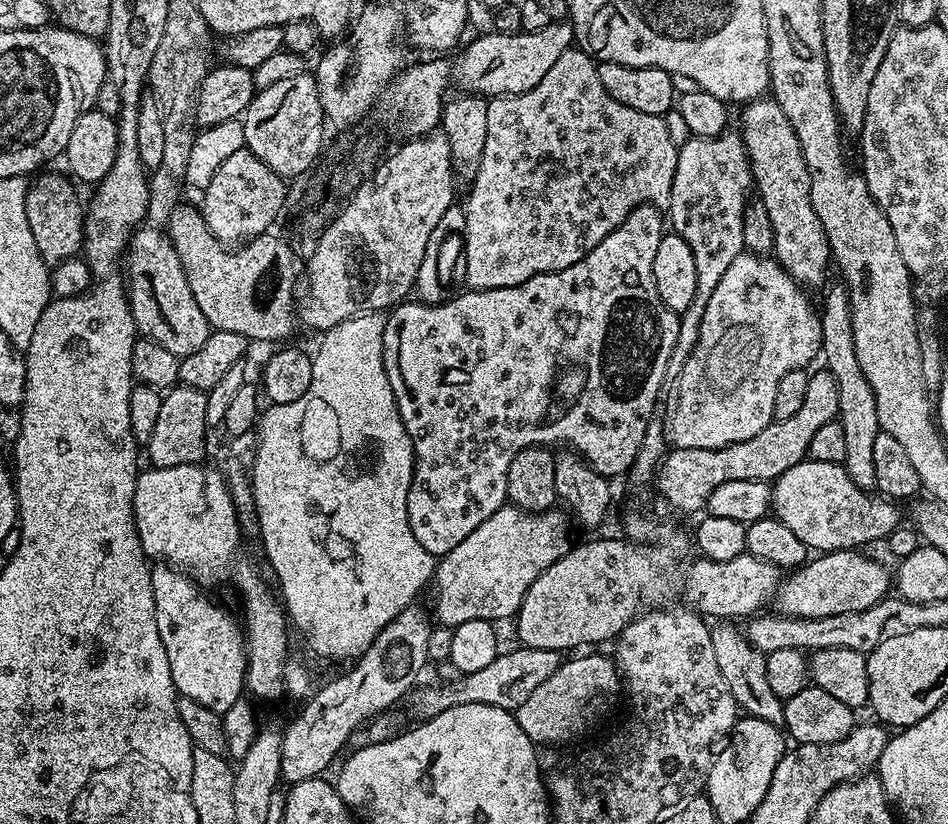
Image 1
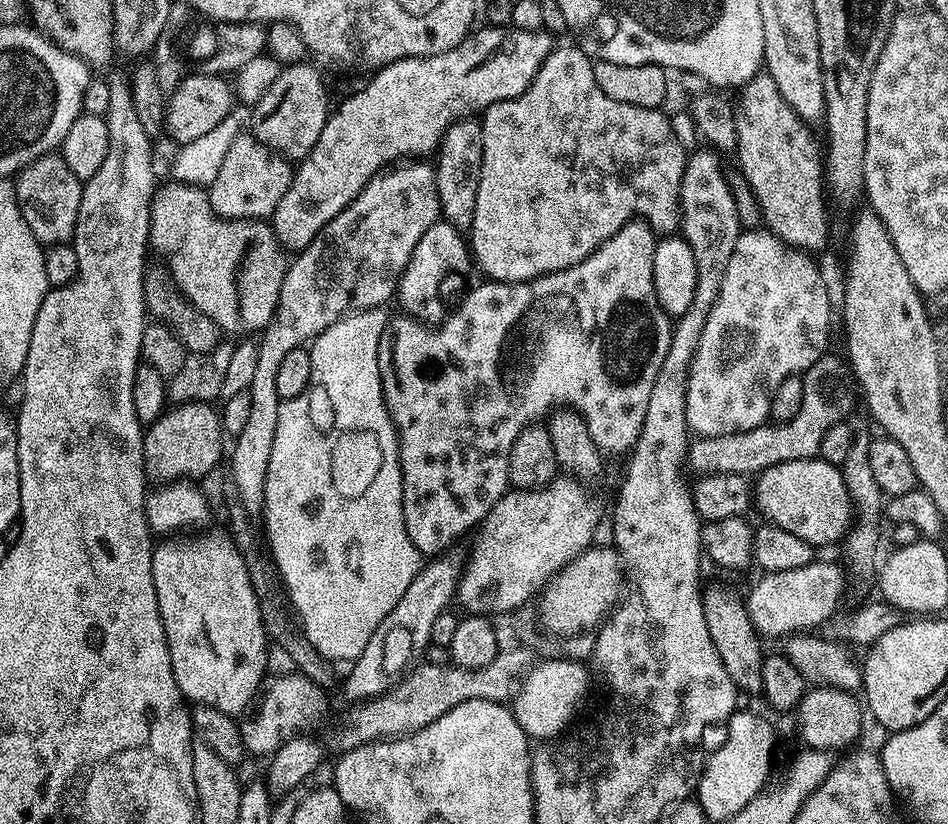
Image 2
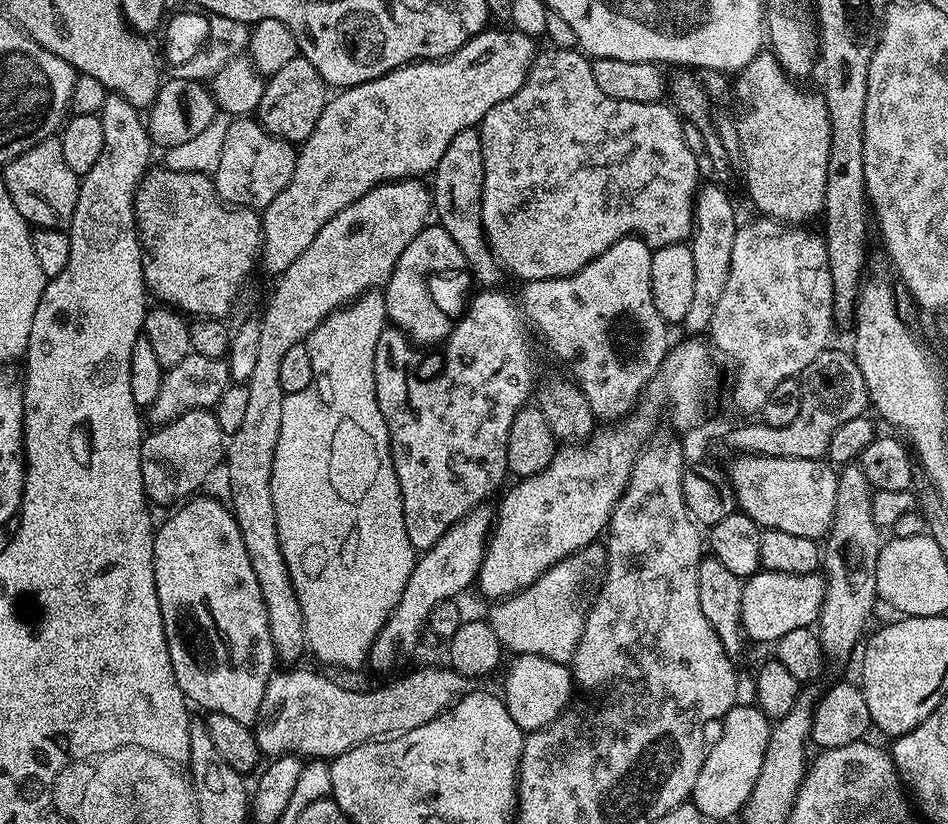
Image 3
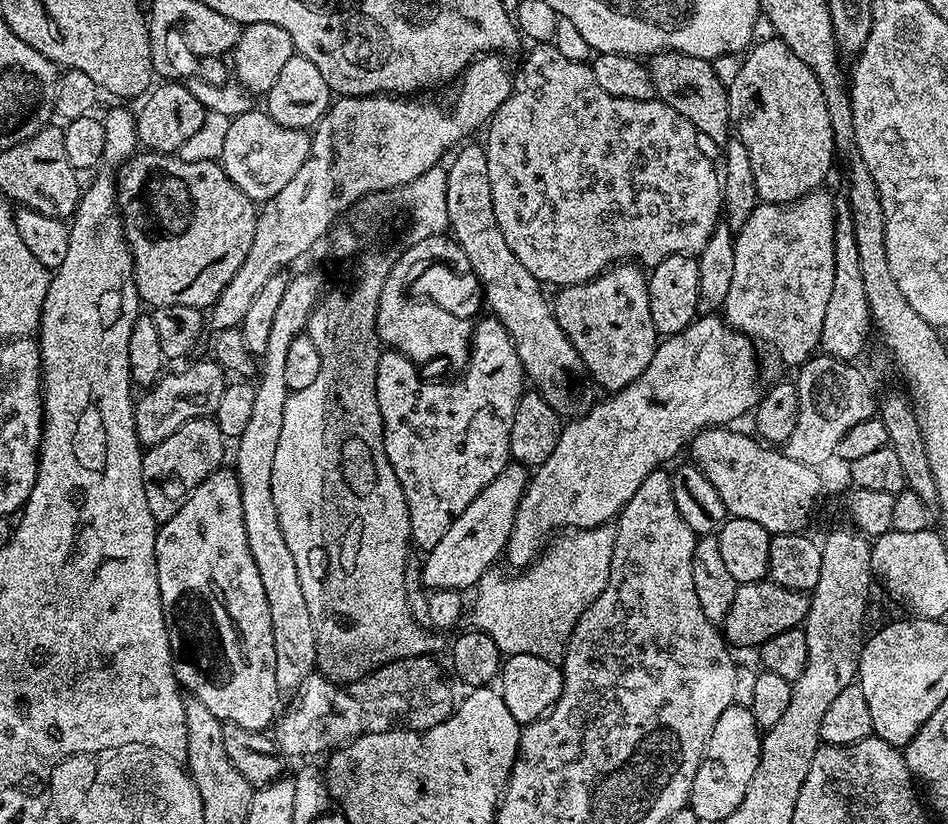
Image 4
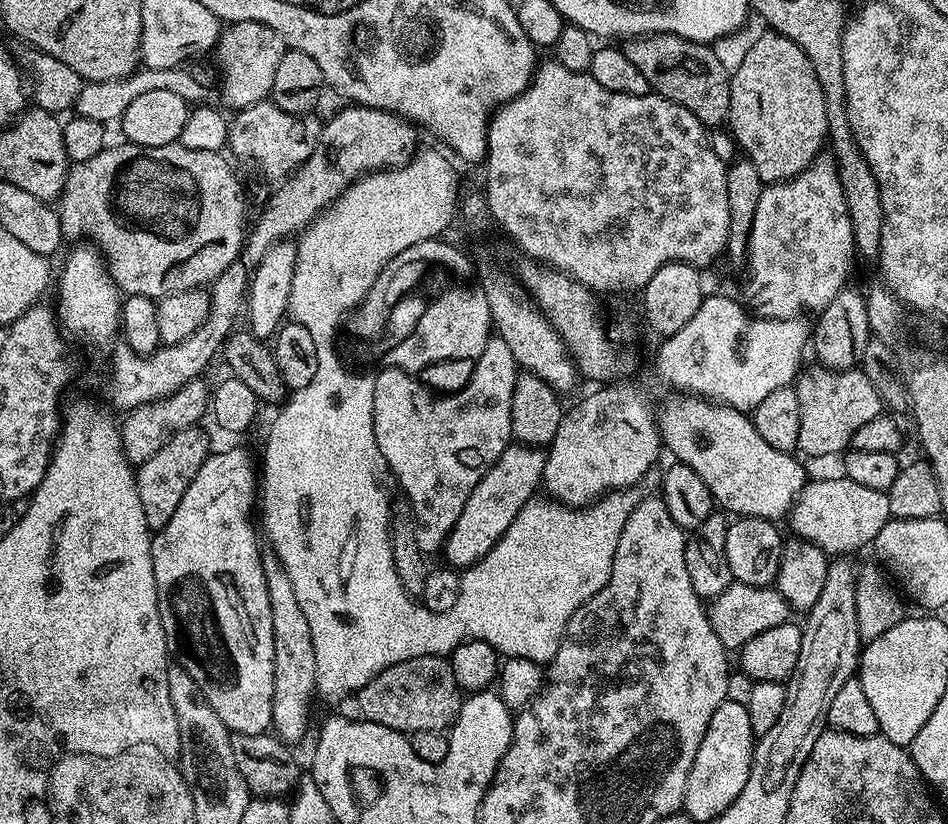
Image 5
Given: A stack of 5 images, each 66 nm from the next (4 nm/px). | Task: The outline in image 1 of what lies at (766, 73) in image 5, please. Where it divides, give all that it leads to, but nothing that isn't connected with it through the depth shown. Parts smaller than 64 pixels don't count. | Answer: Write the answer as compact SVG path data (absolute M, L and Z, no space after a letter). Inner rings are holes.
M771 98L749 100L743 105L742 112L742 135L752 167L754 192L766 206L766 214L770 214L770 222L774 226L775 259L801 288L823 289L832 251L822 230L822 222L818 222L818 214L814 214L814 206L810 206L810 170L807 169L802 146L798 144L798 134L794 134L790 118L782 114L782 106Z

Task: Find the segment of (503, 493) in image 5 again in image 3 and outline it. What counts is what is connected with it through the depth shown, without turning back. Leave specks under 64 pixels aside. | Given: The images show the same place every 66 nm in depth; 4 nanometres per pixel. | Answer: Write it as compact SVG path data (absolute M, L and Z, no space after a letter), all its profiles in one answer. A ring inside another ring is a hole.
M488 506L471 508L462 519L454 522L454 526L450 526L450 530L446 530L446 534L442 534L442 538L438 538L438 542L434 542L434 546L423 549L419 553L416 563L412 566L410 578L402 590L402 598L398 602L398 606L390 614L390 618L374 638L372 649L368 651L367 663L372 664L374 671L388 672L399 660L406 659L415 650L420 635L425 635L430 610L434 610L434 606L438 606L438 602L459 597L459 592L464 592L471 584L473 587L477 583L484 551L488 549L488 538L492 535L493 523L494 512L491 507L489 509Z

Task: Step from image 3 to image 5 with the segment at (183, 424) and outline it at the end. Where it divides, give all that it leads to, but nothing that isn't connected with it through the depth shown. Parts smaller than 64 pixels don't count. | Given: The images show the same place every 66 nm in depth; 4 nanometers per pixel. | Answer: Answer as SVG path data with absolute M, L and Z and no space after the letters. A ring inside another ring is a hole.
M197 426L174 434L174 438L170 438L170 442L166 442L166 446L162 446L162 450L154 454L154 458L150 458L135 469L138 498L142 498L142 510L146 510L149 528L153 530L165 528L170 518L174 518L174 510L178 510L182 494L190 490L194 474L198 474L202 462L206 462L210 447L208 448L208 436L202 429L203 427Z

